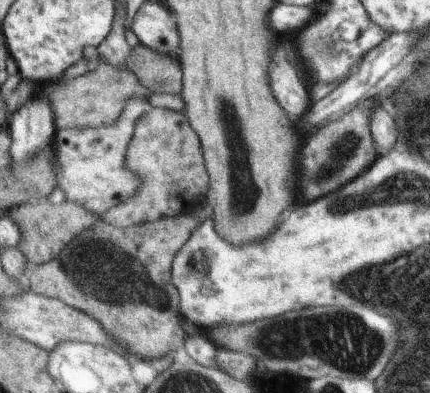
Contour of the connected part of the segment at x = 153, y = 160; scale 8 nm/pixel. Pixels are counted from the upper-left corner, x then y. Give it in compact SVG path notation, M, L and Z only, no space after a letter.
M149 107L144 111L144 115L138 119L137 127L134 128L126 162L127 167L140 176L143 183L132 200L126 204L126 212L114 212L116 218L122 218L116 222L122 222L123 227L131 227L132 224L138 225L138 222L154 222L163 217L172 217L177 213L186 213L190 204L192 206L196 204L194 200L200 192L208 192L209 174L204 168L205 158L202 158L200 137L196 136L196 133L196 130L190 128L188 116L184 111L175 111L166 107Z

